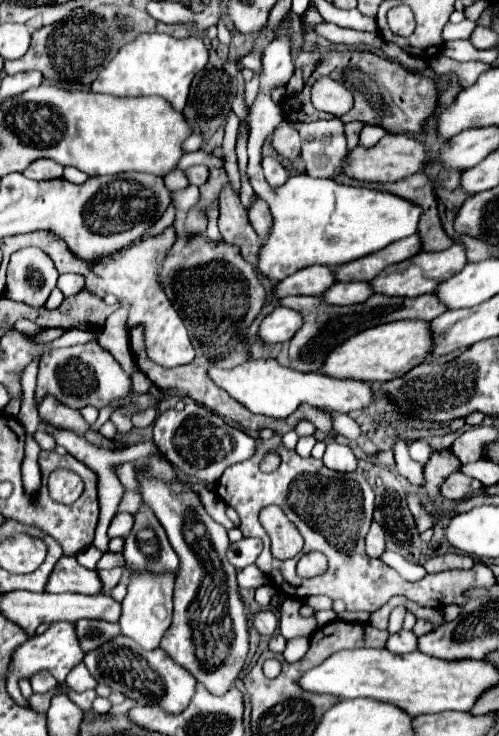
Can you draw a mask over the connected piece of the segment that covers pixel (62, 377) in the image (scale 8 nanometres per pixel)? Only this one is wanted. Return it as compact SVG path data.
M85 343L65 349L53 349L41 357L35 401L39 403L45 395L55 395L57 401L73 409L81 409L85 405L101 409L111 399L125 397L129 389L131 389L131 379L123 373L121 365L107 351L103 351L99 343Z

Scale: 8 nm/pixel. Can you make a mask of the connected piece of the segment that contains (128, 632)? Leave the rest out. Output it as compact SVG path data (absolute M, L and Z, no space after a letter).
M137 573L129 579L127 597L121 603L121 633L133 641L137 641L143 649L157 649L161 637L169 629L173 615L173 577L171 575L153 575L153 573Z

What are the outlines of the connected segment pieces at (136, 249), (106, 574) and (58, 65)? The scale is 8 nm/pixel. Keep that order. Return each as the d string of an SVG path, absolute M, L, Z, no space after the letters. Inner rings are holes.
M175 225L167 227L161 235L155 237L141 237L133 241L131 245L123 247L121 251L115 251L113 255L101 257L93 267L95 277L85 281L85 291L91 295L97 295L103 299L105 295L115 295L121 305L129 305L129 317L125 323L125 329L129 331L135 325L145 325L145 345L149 357L163 365L163 367L177 367L185 365L195 357L195 351L191 347L187 327L183 325L183 319L177 315L173 305L169 303L169 297L157 283L159 267L157 267L157 255L165 253L173 247L177 237Z
M113 567L113 569L99 571L99 577L103 581L103 593L107 593L121 581L123 569L121 567Z
M99 5L93 11L75 11L61 25L47 25L33 33L29 51L17 61L5 61L5 73L15 75L19 71L41 71L49 81L65 81L79 83L89 87L95 79L103 63L111 59L125 43L133 39L137 33L153 33L157 29L157 21L143 9L133 5L117 7L117 5ZM103 39L107 41L107 49L103 51Z

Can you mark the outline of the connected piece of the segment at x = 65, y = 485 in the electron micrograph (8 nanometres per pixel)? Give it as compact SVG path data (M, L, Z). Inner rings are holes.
M67 469L54 470L49 476L47 486L53 501L63 503L63 505L75 503L83 491L81 477L73 471L67 471Z

